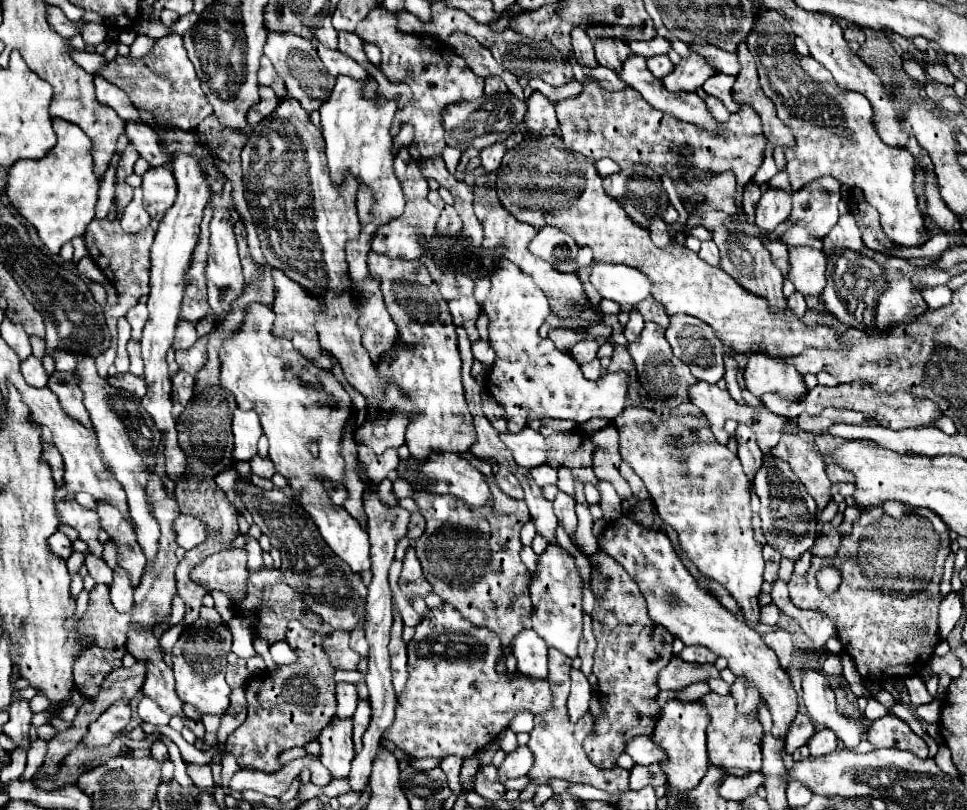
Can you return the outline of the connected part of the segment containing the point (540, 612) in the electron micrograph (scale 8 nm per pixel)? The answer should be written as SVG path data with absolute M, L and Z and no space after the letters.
M547 545L537 557L537 569L531 573L529 595L533 601L533 629L549 647L559 649L567 657L577 657L579 639L583 633L583 581L575 563L575 557L559 545Z

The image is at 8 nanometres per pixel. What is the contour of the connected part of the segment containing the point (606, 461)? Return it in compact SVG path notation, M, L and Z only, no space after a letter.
M609 423L607 427L595 431L589 439L595 443L595 453L593 453L595 475L599 479L607 479L609 483L613 483L621 499L631 497L631 489L627 481L619 475L621 455L619 455L619 433L615 431L615 425Z

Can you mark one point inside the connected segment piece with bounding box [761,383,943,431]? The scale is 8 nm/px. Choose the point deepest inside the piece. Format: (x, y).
(900, 411)

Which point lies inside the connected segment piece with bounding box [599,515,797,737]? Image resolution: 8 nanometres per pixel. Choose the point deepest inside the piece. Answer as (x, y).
(674, 600)

